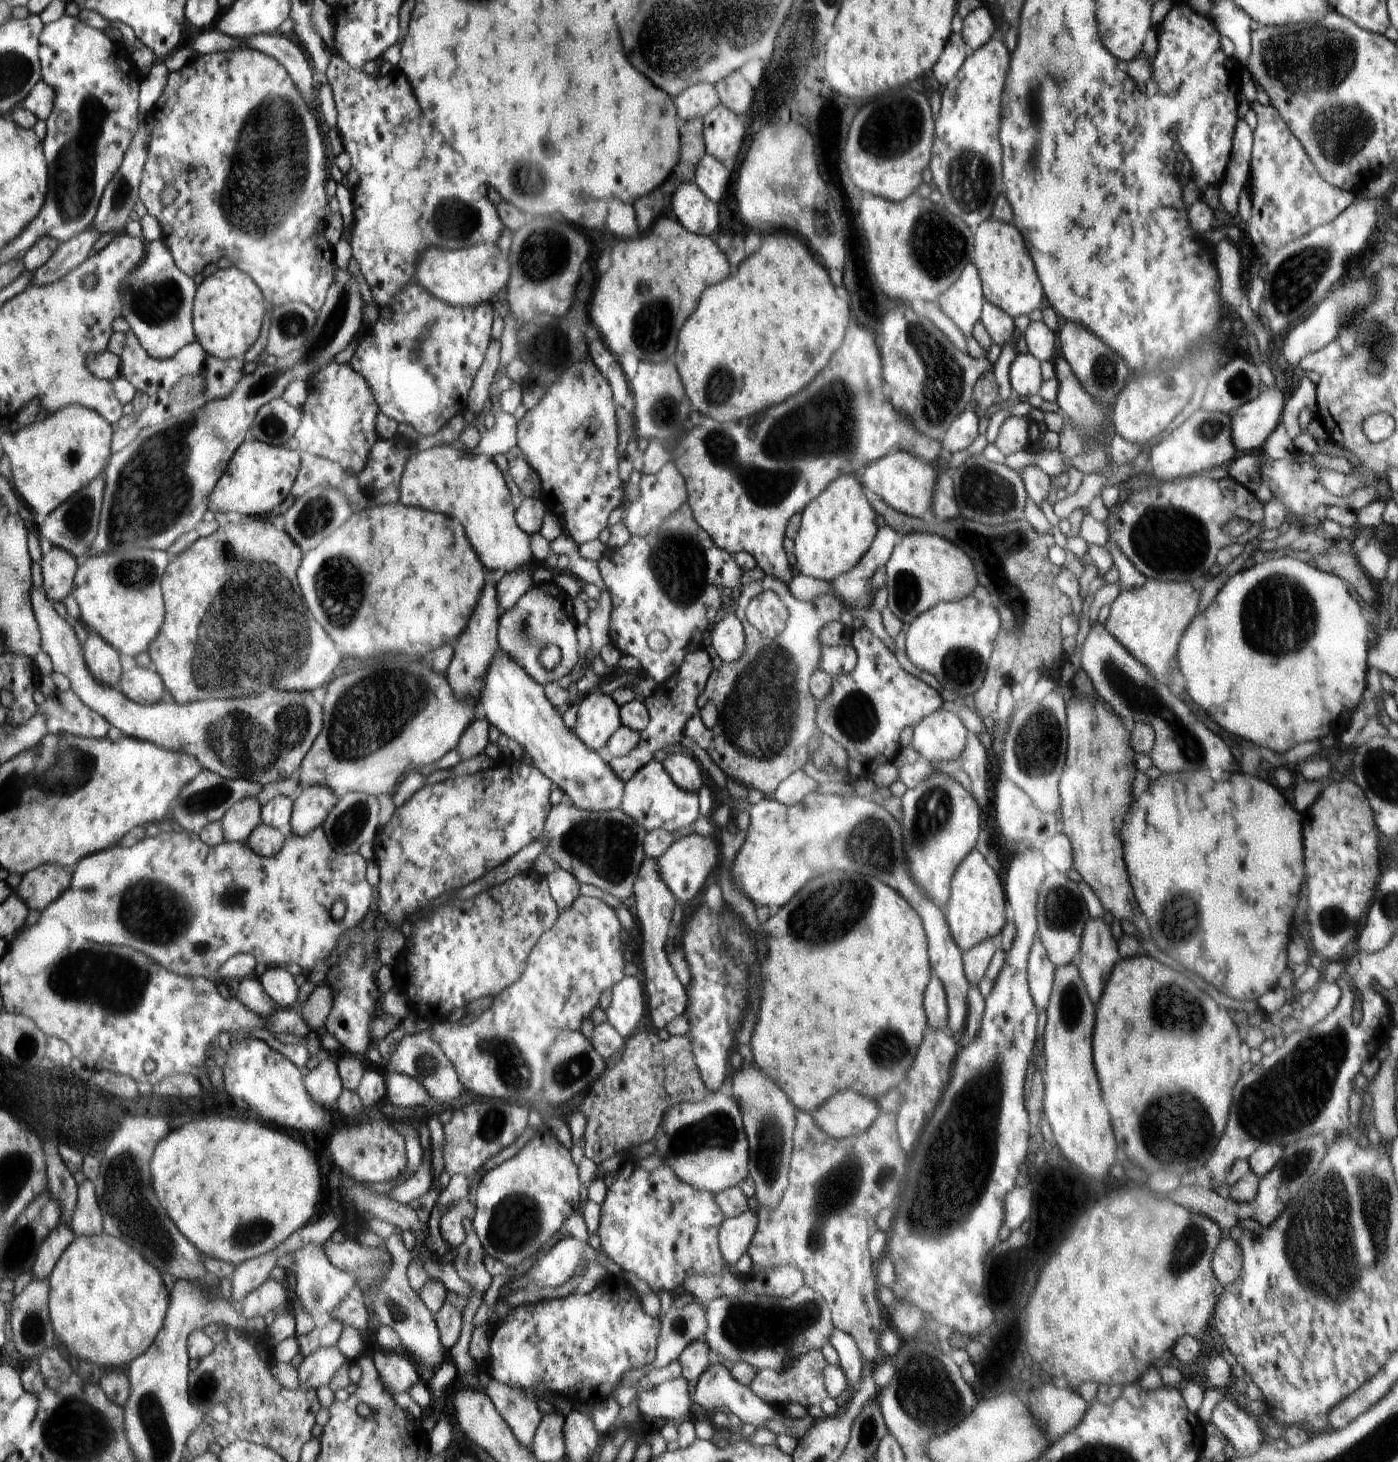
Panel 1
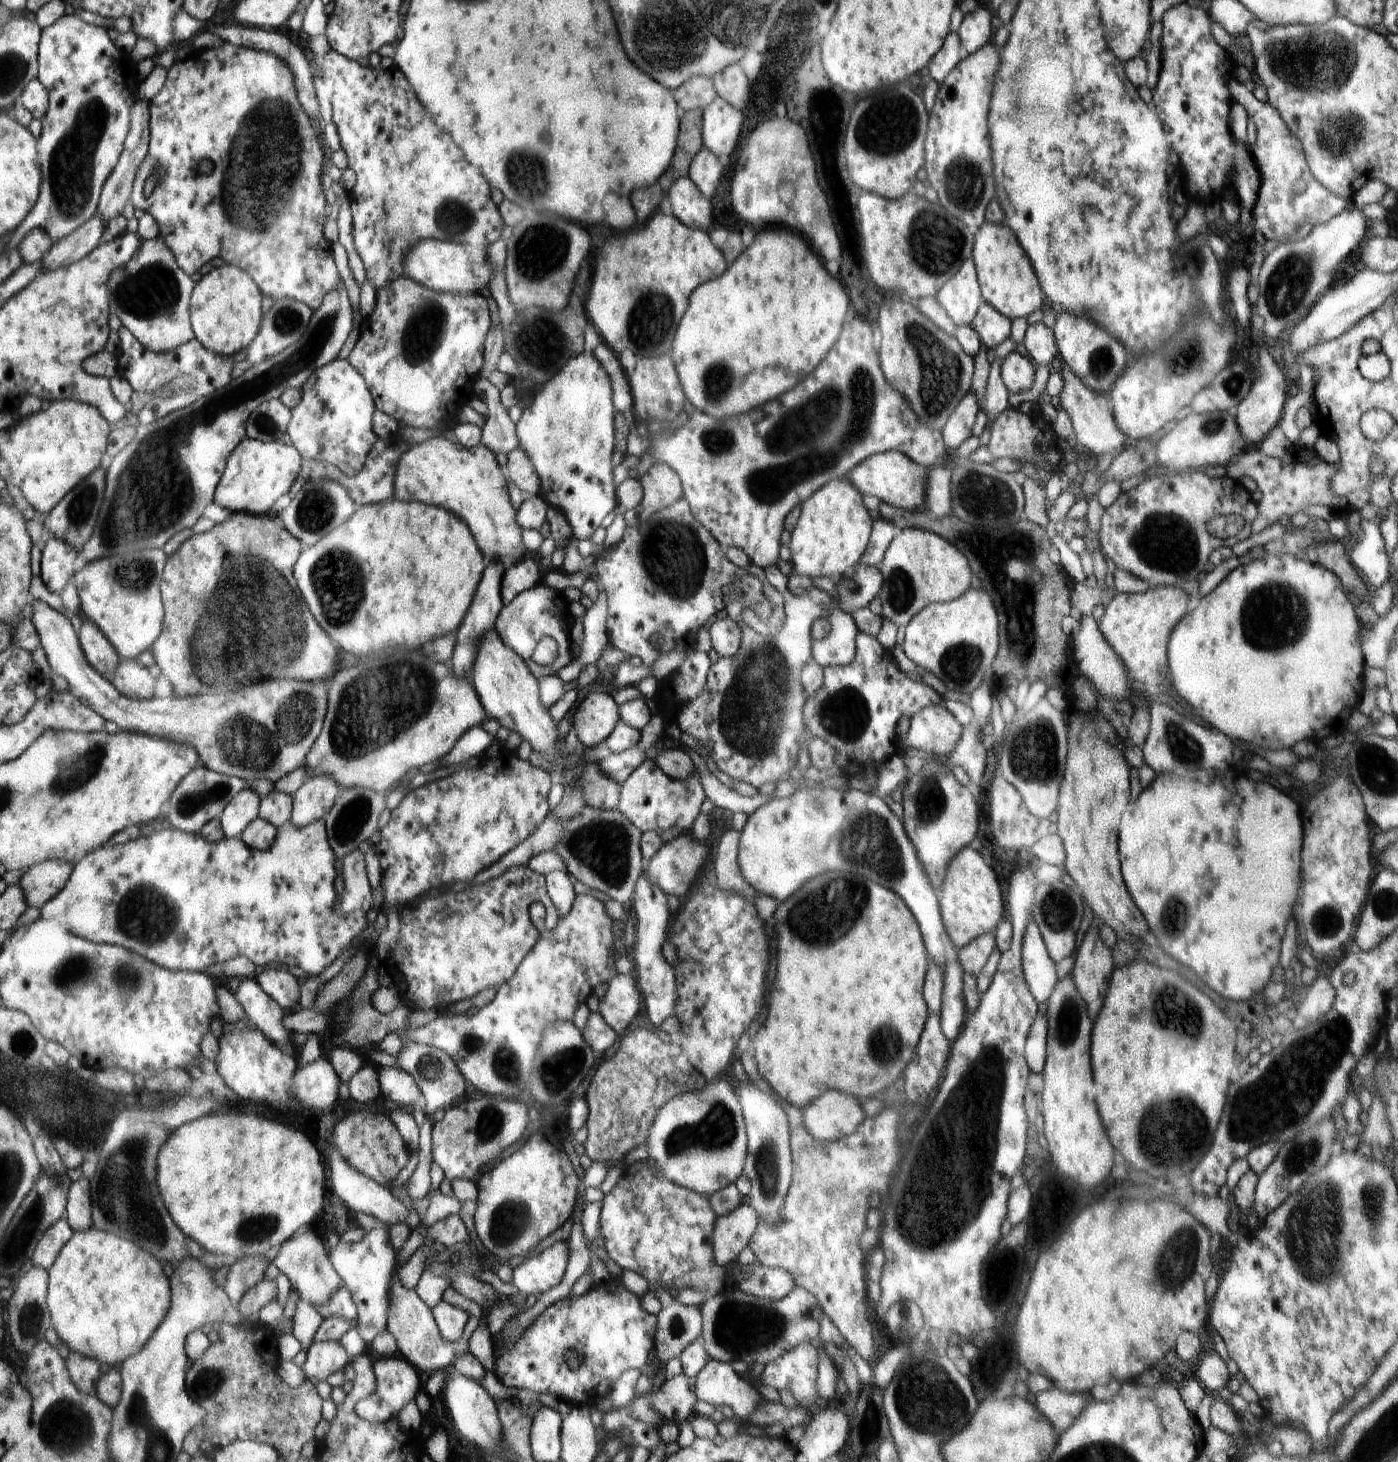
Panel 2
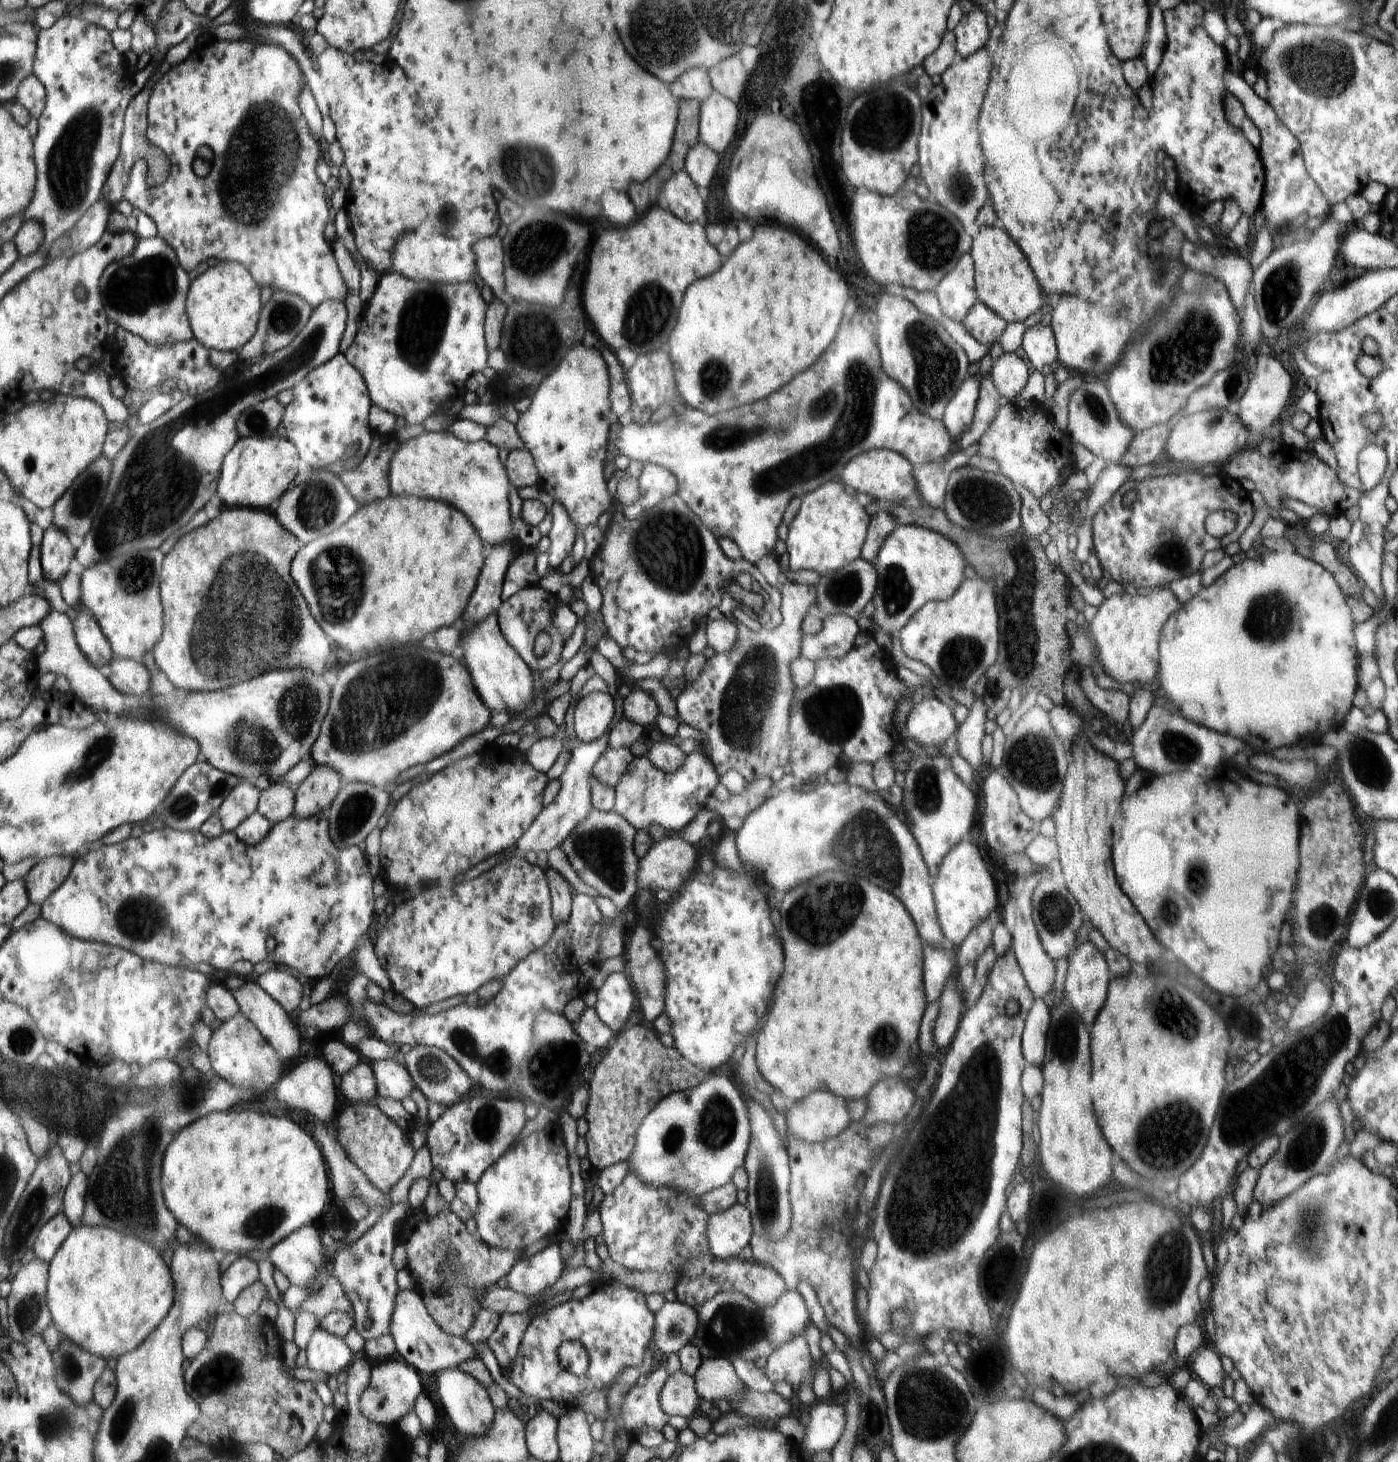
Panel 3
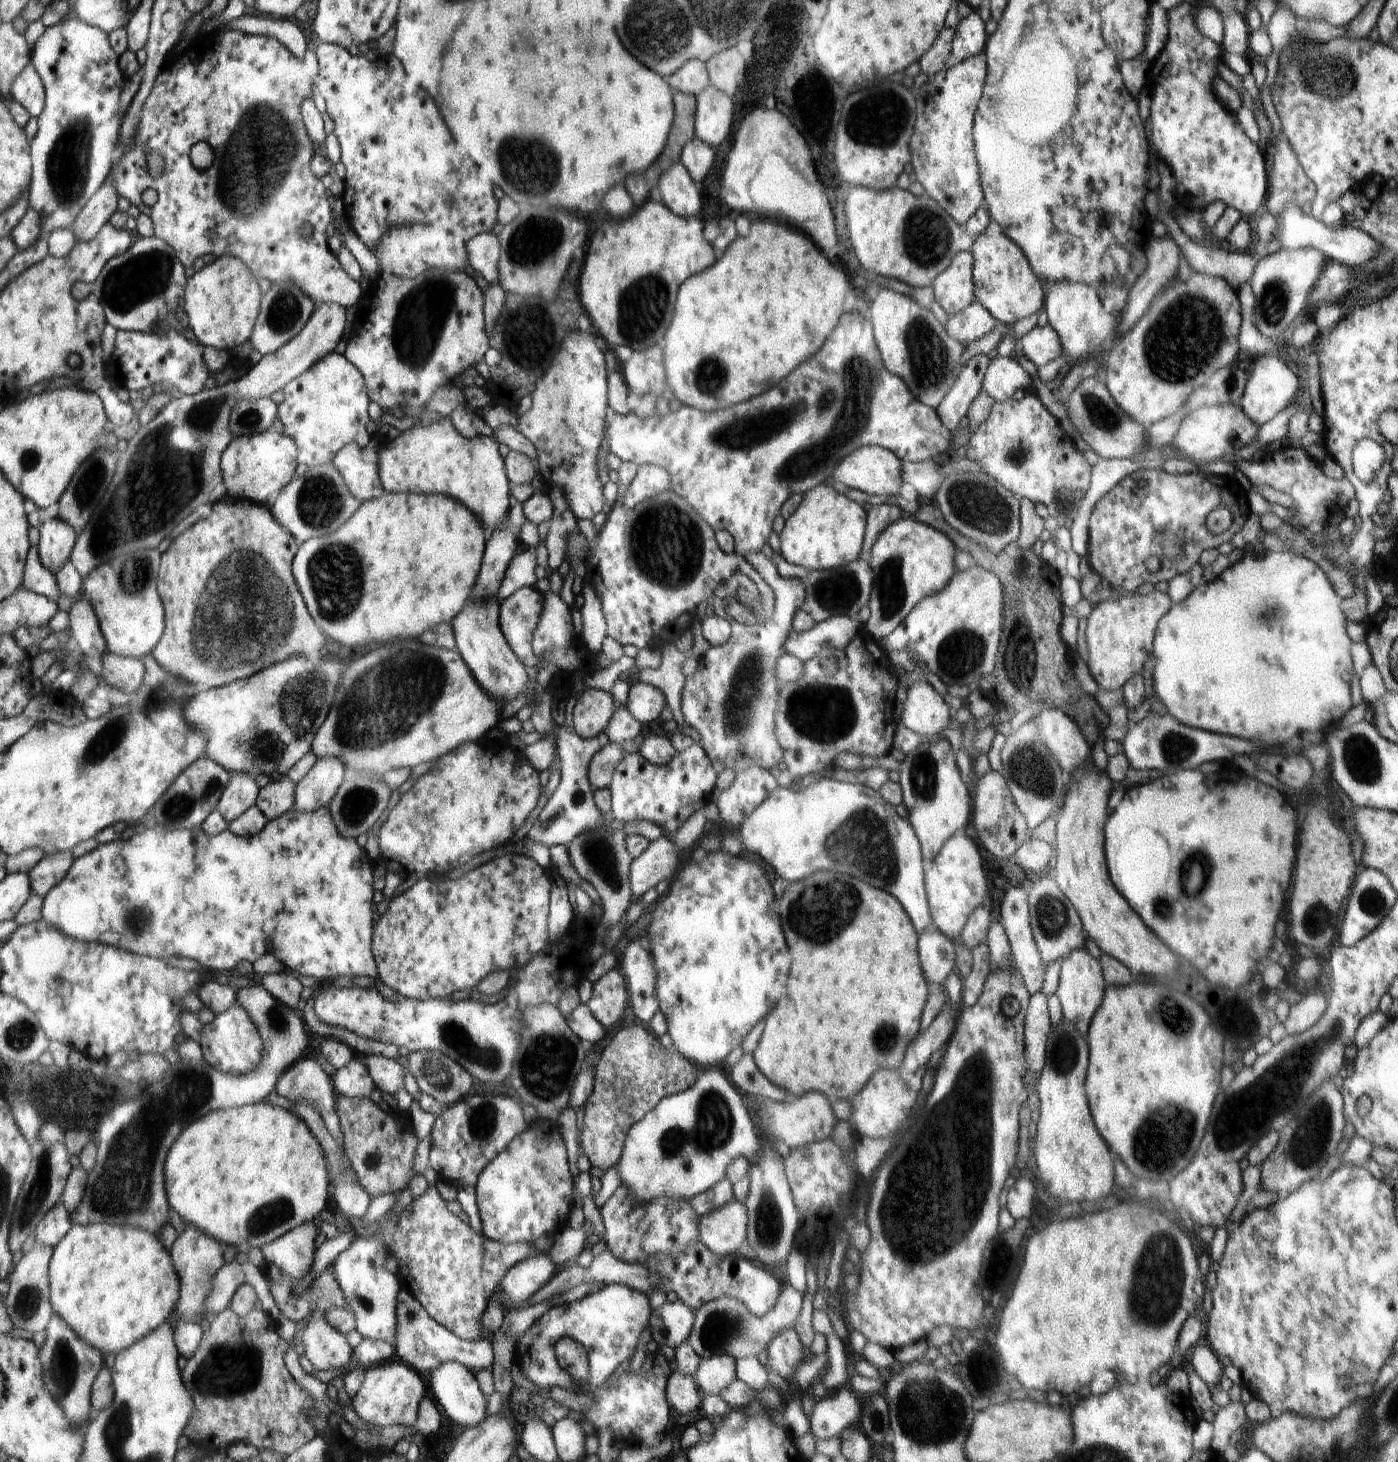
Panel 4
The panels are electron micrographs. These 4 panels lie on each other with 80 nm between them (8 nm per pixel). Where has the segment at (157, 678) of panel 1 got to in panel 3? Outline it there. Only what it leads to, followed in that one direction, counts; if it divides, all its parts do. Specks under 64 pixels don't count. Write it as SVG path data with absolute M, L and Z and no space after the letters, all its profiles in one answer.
M118 657L104 672L118 692L136 696L149 694L152 674L143 663Z

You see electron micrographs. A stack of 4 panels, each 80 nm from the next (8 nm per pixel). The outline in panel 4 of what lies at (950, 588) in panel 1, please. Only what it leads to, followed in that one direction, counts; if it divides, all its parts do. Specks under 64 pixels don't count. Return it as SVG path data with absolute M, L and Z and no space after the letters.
M904 515L897 523L887 527L871 548L874 586L869 607L870 617L863 629L876 640L888 636L901 626L906 615L923 599L940 594L957 571L956 548L953 542L939 530Z

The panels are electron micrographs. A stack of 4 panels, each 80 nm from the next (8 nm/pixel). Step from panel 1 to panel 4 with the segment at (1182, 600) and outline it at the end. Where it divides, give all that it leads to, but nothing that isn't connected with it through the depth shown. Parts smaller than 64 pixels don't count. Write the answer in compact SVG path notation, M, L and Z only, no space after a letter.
M1154 589L1147 594L1138 592L1118 598L1109 597L1092 609L1086 622L1086 644L1090 655L1089 670L1104 690L1122 689L1130 677L1144 674L1144 666L1153 654L1153 638L1158 621L1171 607L1168 593Z

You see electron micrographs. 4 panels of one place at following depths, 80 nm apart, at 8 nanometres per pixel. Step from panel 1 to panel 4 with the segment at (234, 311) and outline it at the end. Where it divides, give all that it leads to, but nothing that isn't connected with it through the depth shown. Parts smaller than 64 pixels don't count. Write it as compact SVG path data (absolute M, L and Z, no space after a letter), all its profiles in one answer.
M224 255L218 257L214 262L205 265L202 270L196 272L190 282L186 284L186 292L183 296L182 307L189 317L189 328L194 332L197 342L203 346L212 346L220 350L233 351L233 349L244 350L251 337L253 326L260 308L260 288L256 278L250 274L248 266L238 257Z

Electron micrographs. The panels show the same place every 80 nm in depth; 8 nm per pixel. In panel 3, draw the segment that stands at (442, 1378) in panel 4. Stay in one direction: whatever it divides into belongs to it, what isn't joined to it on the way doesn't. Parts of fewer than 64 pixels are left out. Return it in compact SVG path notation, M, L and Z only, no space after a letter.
M446 1369L436 1374L438 1396L450 1420L466 1438L483 1437L493 1424L496 1410L491 1403L487 1390L474 1377L456 1369Z

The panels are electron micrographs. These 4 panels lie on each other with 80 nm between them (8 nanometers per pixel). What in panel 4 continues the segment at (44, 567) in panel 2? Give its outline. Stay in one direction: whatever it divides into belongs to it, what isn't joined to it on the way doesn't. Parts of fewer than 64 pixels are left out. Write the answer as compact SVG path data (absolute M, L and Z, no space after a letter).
M58 516L52 521L42 523L39 533L37 547L41 563L56 573L70 561L77 534Z

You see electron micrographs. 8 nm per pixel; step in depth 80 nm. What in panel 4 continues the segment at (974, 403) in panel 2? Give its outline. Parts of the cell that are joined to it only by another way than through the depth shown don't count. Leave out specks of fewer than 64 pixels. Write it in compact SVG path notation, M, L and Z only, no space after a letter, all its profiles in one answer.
M974 355L964 363L962 372L939 404L936 412L949 431L957 432L966 423L968 409L983 388L989 362L987 356Z

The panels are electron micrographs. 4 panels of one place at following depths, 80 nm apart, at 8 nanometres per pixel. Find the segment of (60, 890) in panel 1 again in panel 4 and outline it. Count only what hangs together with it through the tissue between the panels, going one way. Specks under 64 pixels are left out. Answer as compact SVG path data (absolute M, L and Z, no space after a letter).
M71 851L45 854L42 860L28 873L33 882L33 893L44 898L65 878L69 868L73 866L73 860Z

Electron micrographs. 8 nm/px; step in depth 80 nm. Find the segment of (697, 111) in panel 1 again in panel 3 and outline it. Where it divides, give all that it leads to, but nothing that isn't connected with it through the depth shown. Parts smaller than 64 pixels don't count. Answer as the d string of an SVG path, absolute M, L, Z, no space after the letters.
M694 68L694 72L685 72L670 86L677 100L694 99L699 104L713 94L712 78L705 68Z

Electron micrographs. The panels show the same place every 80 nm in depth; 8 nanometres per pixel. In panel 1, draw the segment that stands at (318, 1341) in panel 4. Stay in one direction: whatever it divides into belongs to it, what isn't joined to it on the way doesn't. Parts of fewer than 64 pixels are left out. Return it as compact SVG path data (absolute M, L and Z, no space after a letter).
M336 1347L317 1348L312 1354L303 1358L298 1366L299 1387L307 1390L318 1390L328 1386L338 1369L344 1364L344 1354Z

